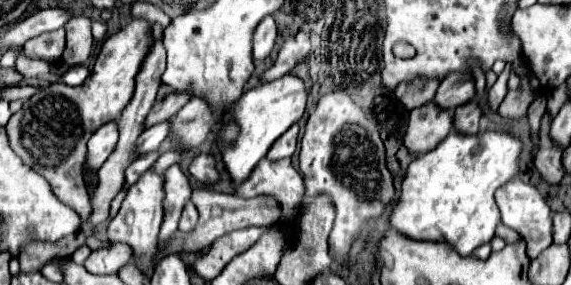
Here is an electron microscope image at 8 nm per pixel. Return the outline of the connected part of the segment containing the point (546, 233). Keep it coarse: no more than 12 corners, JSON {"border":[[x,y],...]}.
{"border":[[512,179],[496,191],[502,223],[536,259],[552,245],[550,207],[536,187]]}

